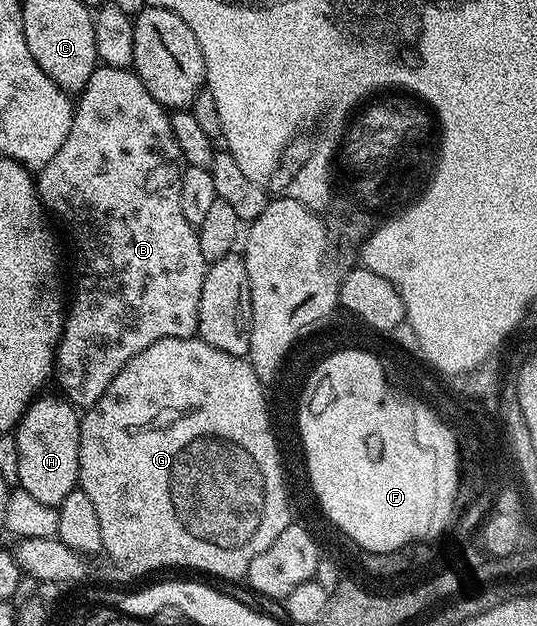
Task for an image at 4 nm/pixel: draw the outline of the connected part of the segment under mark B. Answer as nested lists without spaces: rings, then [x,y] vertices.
[[[98,65],[88,72],[88,84],[79,92],[72,112],[72,124],[66,141],[62,141],[62,149],[50,157],[47,165],[39,168],[38,178],[35,180],[36,194],[40,202],[49,212],[52,211],[64,222],[66,230],[72,234],[72,243],[76,246],[76,292],[66,307],[64,316],[64,331],[60,335],[60,344],[56,347],[56,362],[54,364],[55,382],[60,382],[59,390],[63,398],[80,409],[87,409],[110,389],[110,381],[118,377],[122,365],[130,357],[142,353],[146,345],[154,345],[154,341],[162,341],[166,337],[193,338],[198,332],[198,297],[202,297],[202,281],[208,272],[208,264],[202,257],[202,249],[198,246],[197,228],[186,221],[182,214],[182,160],[178,141],[174,141],[174,129],[169,112],[161,103],[154,101],[150,93],[146,93],[146,85],[136,76],[135,70],[127,67],[105,67]]]

